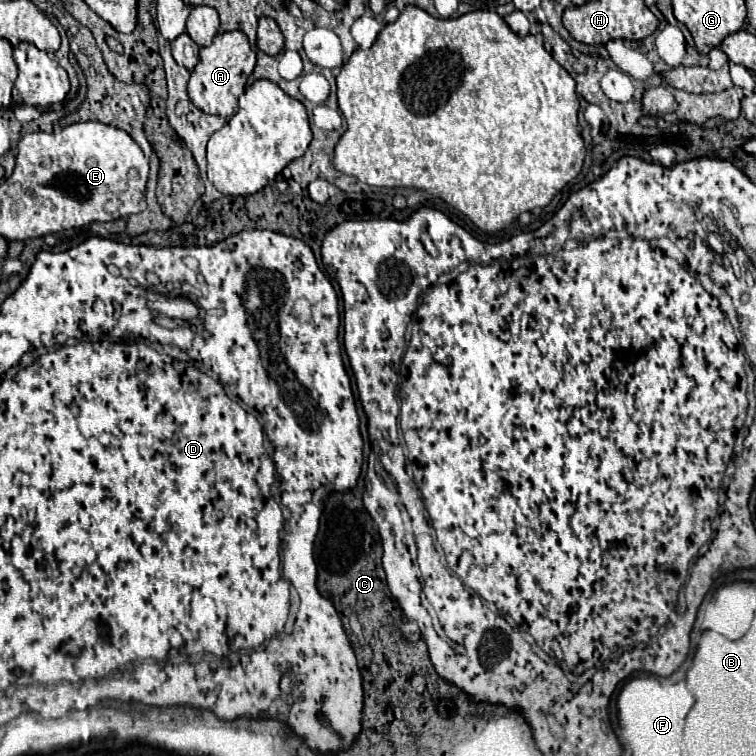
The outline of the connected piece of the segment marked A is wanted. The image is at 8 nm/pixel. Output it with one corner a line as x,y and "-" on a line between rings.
229,31
215,35
209,47
201,49
201,59
197,67
191,71
191,79
187,83
189,99
195,107
205,113
231,117
237,111
237,99
245,91
247,77
255,67
255,51
249,47
247,35
243,31

